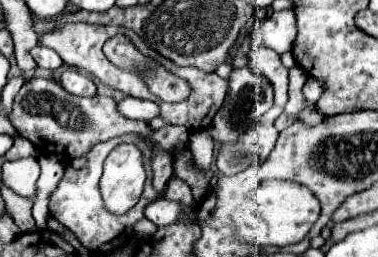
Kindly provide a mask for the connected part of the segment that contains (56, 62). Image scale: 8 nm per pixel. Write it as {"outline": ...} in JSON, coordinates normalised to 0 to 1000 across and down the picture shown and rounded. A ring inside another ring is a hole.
{"outline":[[[98,175],[93,198],[82,198],[82,214],[87,214],[87,230],[93,230],[93,245],[103,261],[130,268],[130,276],[146,276],[146,268],[156,268],[167,253],[167,230],[140,191],[124,191],[114,175]]]}

